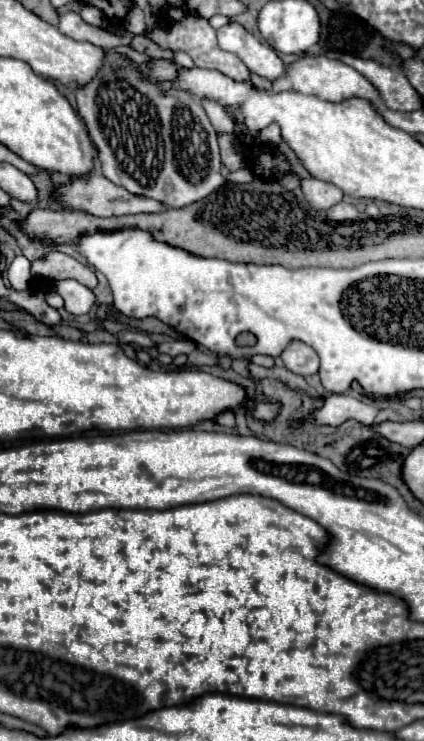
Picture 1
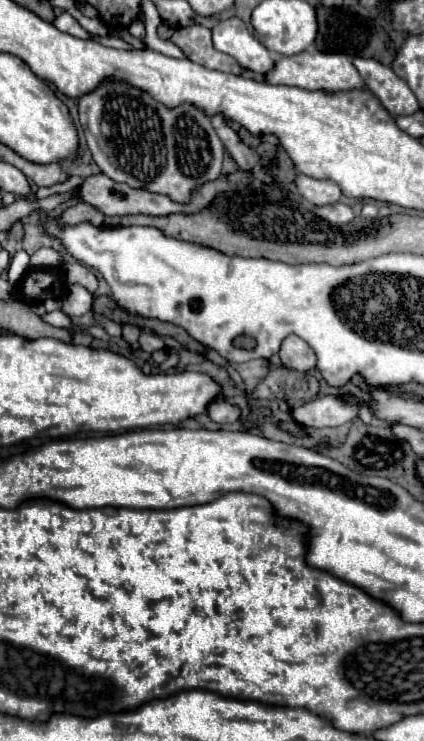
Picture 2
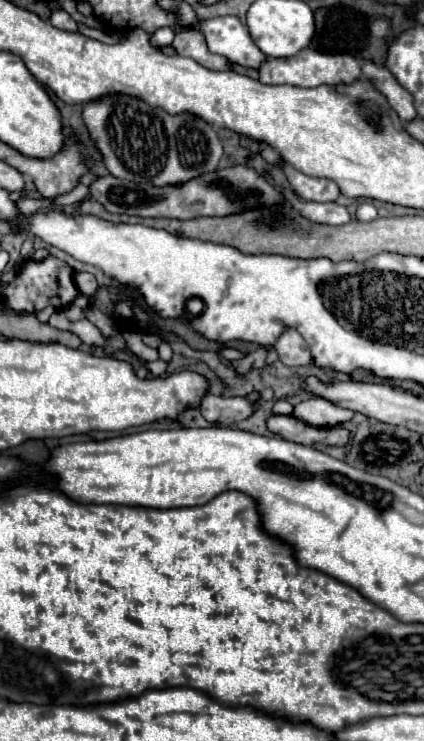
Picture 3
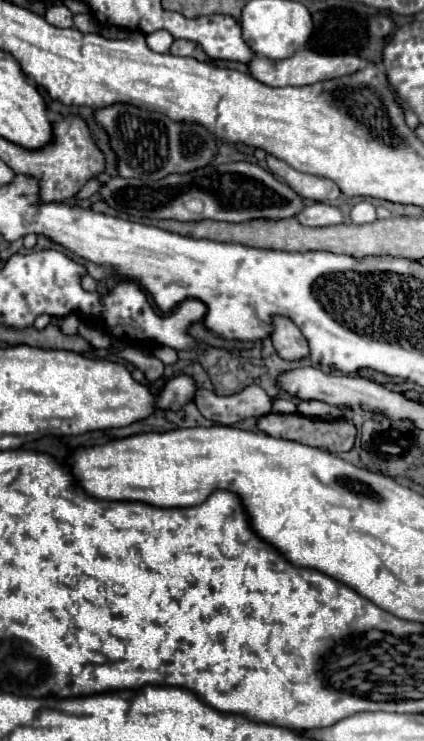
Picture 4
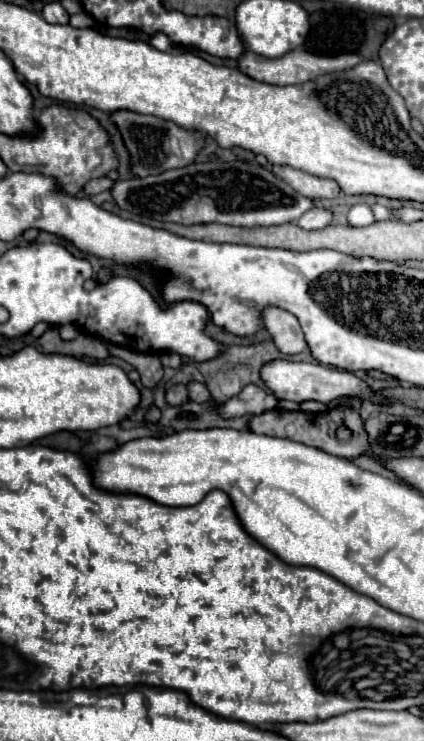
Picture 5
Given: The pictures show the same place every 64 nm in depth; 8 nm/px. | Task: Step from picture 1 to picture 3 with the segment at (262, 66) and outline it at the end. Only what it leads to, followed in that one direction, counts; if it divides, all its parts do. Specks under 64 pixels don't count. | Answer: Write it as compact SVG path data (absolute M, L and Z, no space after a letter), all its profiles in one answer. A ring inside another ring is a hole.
M220 16L212 20L204 20L198 26L206 34L206 42L210 52L222 54L232 62L246 68L260 68L266 56L252 44L252 36L248 36L248 28L236 16Z

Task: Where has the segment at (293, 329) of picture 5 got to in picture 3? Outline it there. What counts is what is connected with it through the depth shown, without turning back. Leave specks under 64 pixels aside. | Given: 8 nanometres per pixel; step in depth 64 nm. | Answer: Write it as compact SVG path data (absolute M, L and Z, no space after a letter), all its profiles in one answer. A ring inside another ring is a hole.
M286 328L284 334L278 338L276 352L280 356L280 362L286 366L308 366L308 364L312 364L312 354L310 354L308 344L292 328Z

